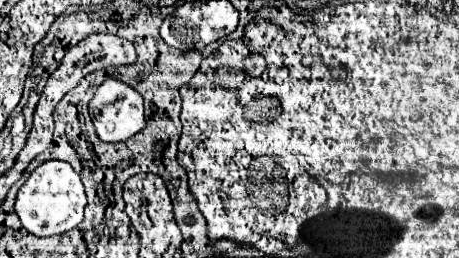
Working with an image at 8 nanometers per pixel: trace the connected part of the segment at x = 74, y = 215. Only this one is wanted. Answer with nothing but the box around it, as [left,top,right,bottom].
[16,161,86,237]

